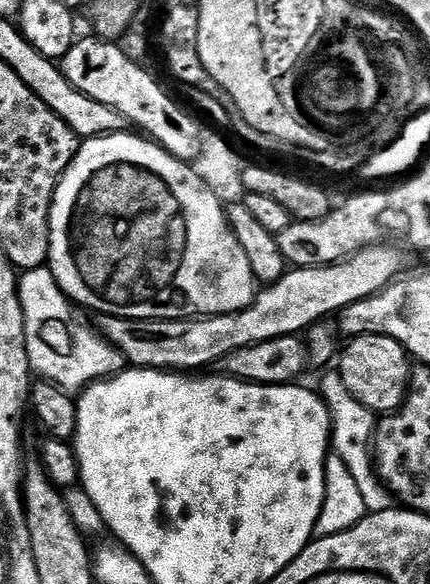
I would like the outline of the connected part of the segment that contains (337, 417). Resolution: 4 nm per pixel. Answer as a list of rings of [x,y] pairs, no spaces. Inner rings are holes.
[[[331,370],[327,374],[328,376],[317,385],[317,391],[322,396],[331,415],[330,447],[333,449],[333,455],[341,458],[341,462],[345,462],[345,467],[354,479],[357,491],[361,493],[368,513],[389,510],[393,507],[393,497],[386,484],[379,479],[377,460],[373,455],[373,441],[377,427],[376,413],[361,406],[361,402],[357,402],[357,398],[353,398],[353,394],[349,394],[338,371]]]

